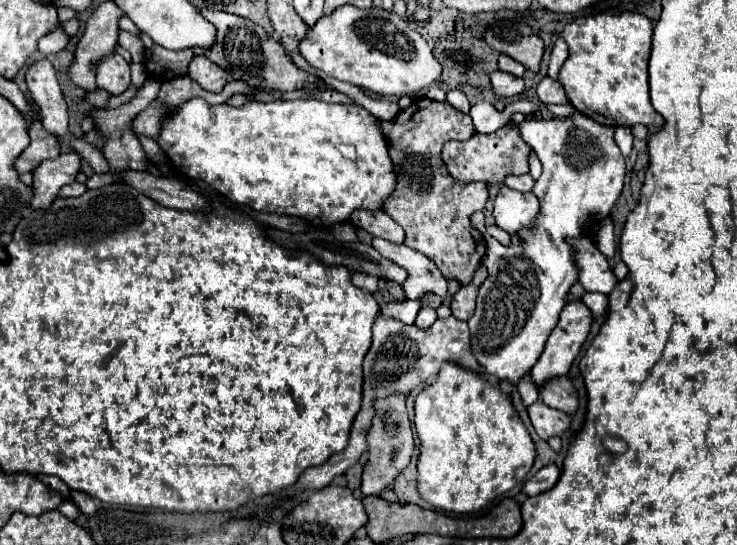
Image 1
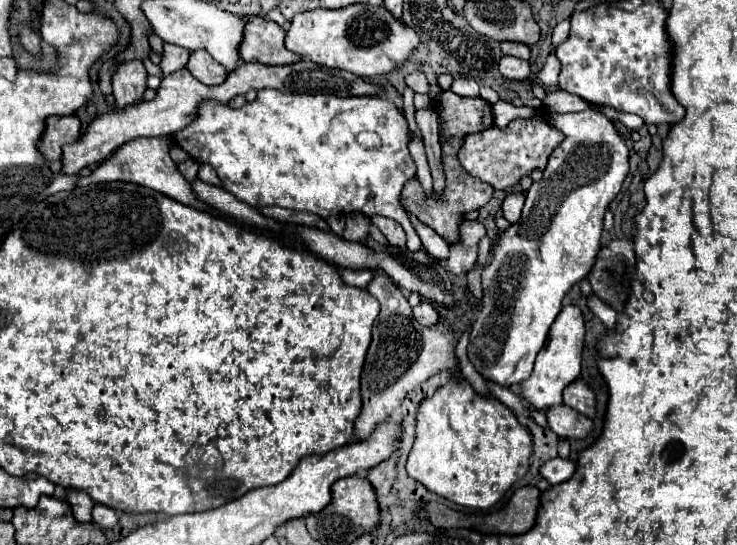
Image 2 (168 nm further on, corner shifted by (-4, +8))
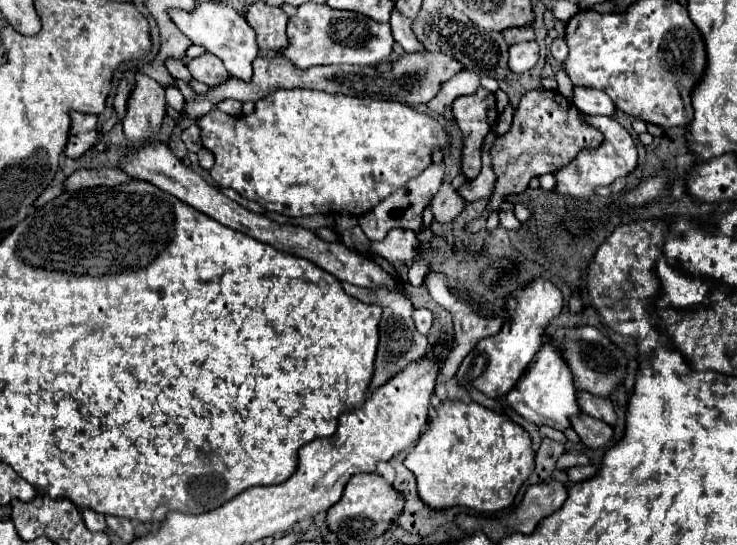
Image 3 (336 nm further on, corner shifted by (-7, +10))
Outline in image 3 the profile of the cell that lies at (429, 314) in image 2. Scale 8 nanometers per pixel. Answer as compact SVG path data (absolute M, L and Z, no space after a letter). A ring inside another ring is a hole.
M419 308L419 310L413 312L413 322L415 322L415 326L417 326L417 330L419 330L421 334L427 334L429 328L431 328L433 316L431 316L431 312L429 312L427 308Z

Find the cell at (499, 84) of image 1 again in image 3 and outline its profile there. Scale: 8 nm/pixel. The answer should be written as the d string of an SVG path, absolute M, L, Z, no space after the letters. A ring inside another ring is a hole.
M535 40L531 42L519 42L509 48L509 68L513 72L525 72L531 70L539 60L539 44Z

